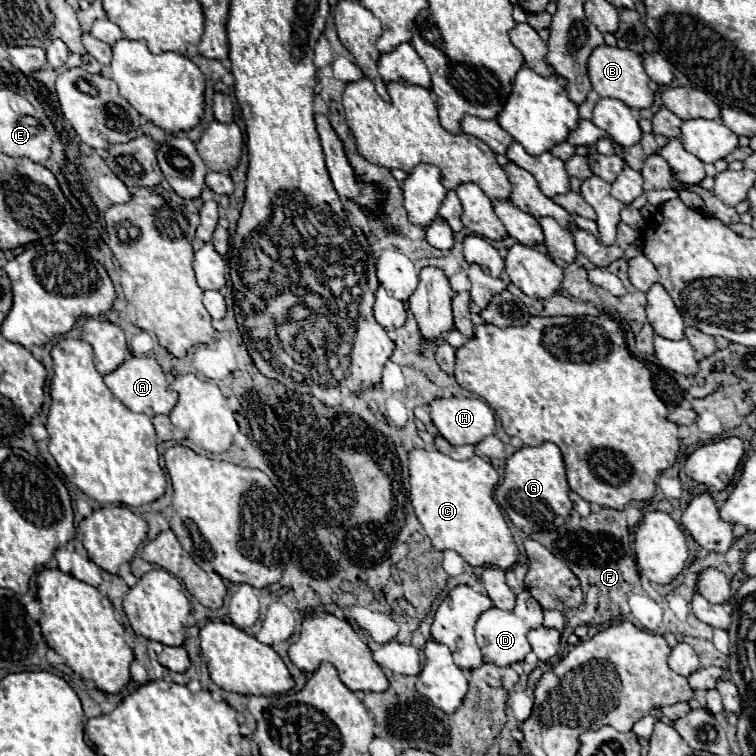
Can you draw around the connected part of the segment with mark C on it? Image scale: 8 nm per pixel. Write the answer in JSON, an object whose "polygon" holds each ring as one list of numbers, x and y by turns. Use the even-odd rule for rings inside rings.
{"polygon":[[414,449,408,453,408,459,410,459,410,501,426,535,432,539,434,549,438,551,452,549,458,555,462,555,472,567,490,565,508,569,518,561,520,553,516,541,508,529,502,509,494,501,494,487,498,483,498,473,488,461,484,461,478,455,474,455,468,461,456,461,436,449]]}

